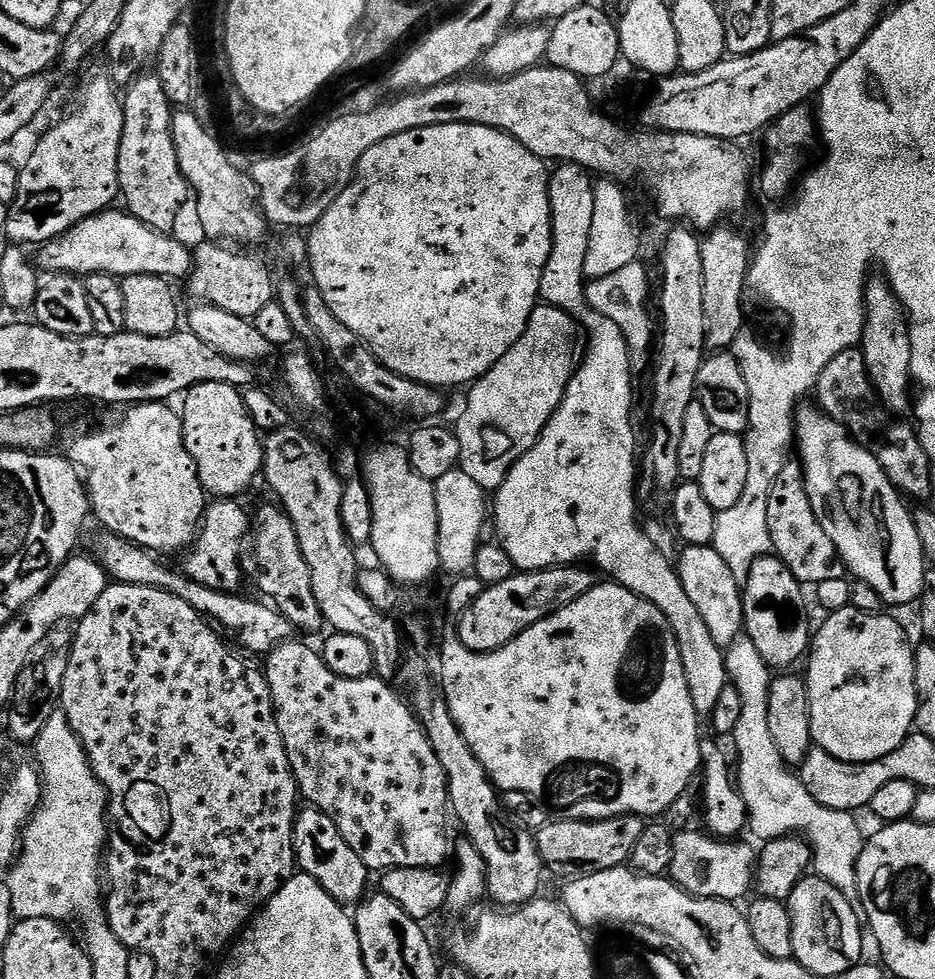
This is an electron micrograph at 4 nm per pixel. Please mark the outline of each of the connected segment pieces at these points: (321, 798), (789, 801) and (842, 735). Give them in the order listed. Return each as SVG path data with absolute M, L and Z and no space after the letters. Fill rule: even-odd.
M293 638L288 643L278 646L274 651L267 653L268 668L266 667L266 675L268 685L270 686L270 694L274 702L274 710L276 711L276 721L278 722L278 730L282 734L282 742L286 746L286 754L288 761L292 767L292 777L296 779L296 787L299 795L304 796L311 807L317 808L325 812L334 822L334 826L338 826L338 830L342 834L342 838L350 846L350 850L354 850L354 854L358 854L358 858L362 858L362 862L369 870L387 870L391 868L426 868L439 869L443 860L450 856L450 840L448 844L448 832L444 827L448 824L448 816L450 820L450 805L448 803L448 775L442 770L442 762L438 762L438 758L434 754L434 746L430 746L428 735L424 733L424 727L420 725L420 718L415 711L391 688L387 679L381 678L379 675L373 674L366 678L342 678L338 674L334 674L334 670L330 670L326 666L323 655L319 651L316 652L308 644L299 644L299 639Z
M747 638L735 640L726 649L724 661L729 681L738 694L742 694L742 718L732 731L731 739L736 740L734 776L746 802L747 827L750 832L752 828L760 842L797 834L807 840L814 853L815 875L830 882L830 886L834 886L834 890L838 890L842 898L850 902L856 917L862 922L866 921L866 906L862 906L862 894L856 885L856 867L866 843L866 832L864 836L853 813L835 812L815 800L810 790L802 786L799 775L785 762L782 754L778 754L768 721L768 699L774 676L762 654L758 654L754 642Z
M851 606L825 615L824 625L815 629L810 640L808 664L808 697L810 730L813 745L842 762L874 762L886 758L913 731L916 722L916 653L908 645L904 628L889 614L863 612Z

